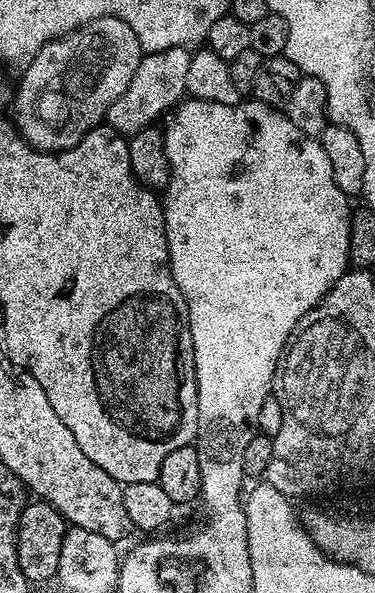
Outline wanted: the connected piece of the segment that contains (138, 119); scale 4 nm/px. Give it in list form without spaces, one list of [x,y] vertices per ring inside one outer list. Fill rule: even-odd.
[[[169,48],[159,52],[147,52],[142,57],[140,66],[136,66],[136,74],[132,74],[132,82],[128,82],[128,90],[112,102],[112,106],[106,111],[105,123],[112,130],[116,130],[127,138],[136,135],[140,130],[149,128],[159,123],[158,119],[165,117],[187,95],[186,83],[188,82],[188,62],[191,53],[185,48]]]

